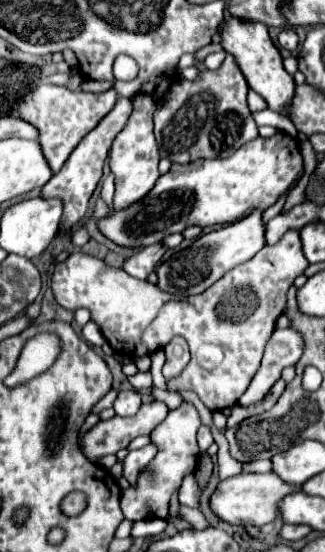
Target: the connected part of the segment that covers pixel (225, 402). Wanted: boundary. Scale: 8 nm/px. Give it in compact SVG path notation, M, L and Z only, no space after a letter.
M290 230L276 244L262 248L254 258L226 272L206 292L186 300L176 300L154 284L136 280L124 270L106 266L82 252L70 254L66 262L56 264L52 290L56 302L64 308L88 308L92 320L118 354L148 356L174 336L186 338L192 360L176 380L166 380L166 388L168 392L192 390L208 410L222 410L234 406L250 386L276 320L286 310L286 294L308 264L298 230Z

